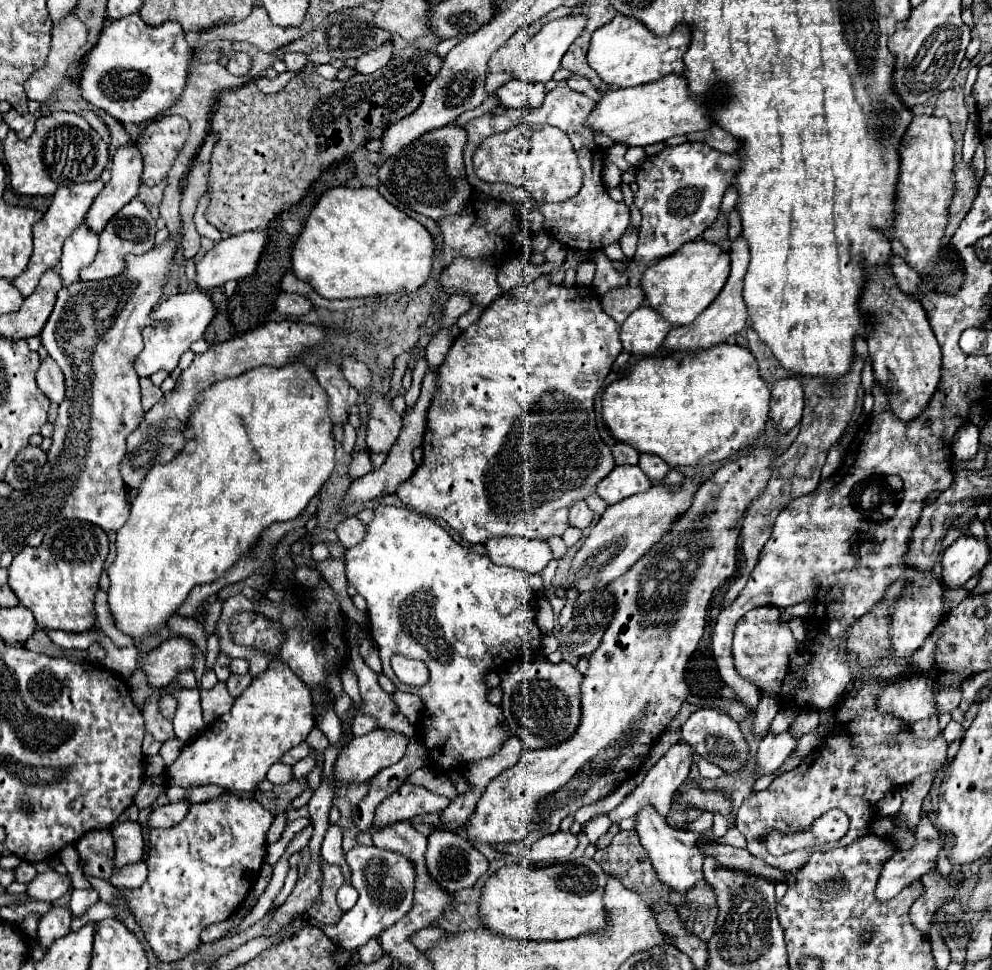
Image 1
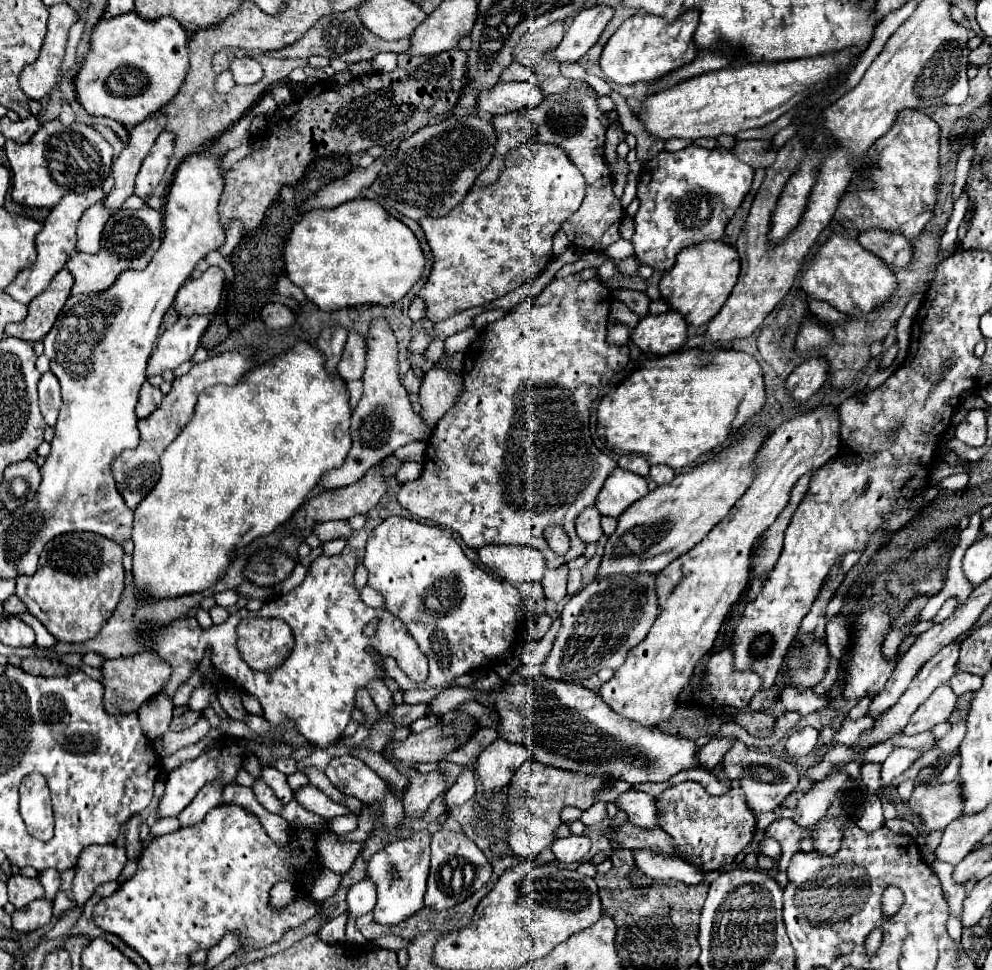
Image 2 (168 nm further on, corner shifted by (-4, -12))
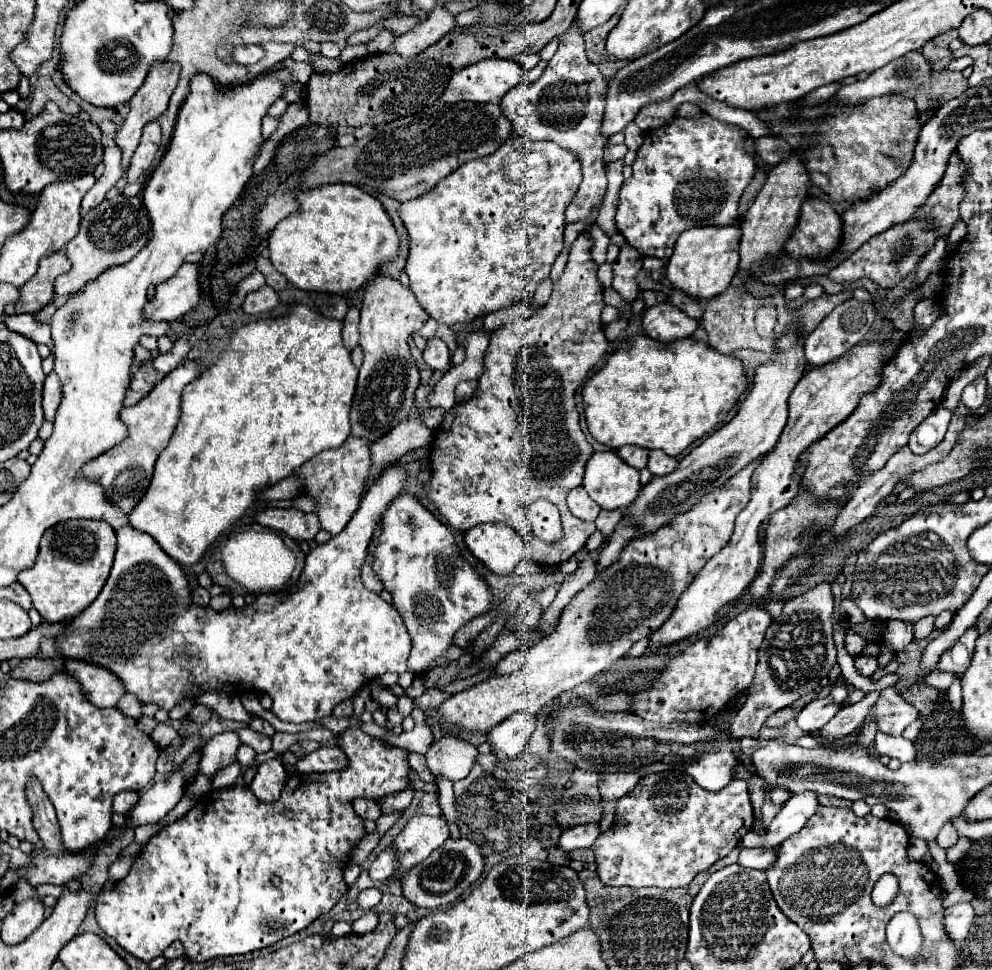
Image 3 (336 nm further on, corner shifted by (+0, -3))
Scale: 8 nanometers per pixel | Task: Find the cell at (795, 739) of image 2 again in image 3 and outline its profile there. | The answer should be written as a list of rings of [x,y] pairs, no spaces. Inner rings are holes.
[[[831,696],[813,700],[799,712],[799,716],[797,716],[799,728],[805,732],[815,732],[815,730],[823,728],[833,718],[833,714],[837,714],[837,710],[839,710],[839,704],[835,704],[831,700]]]

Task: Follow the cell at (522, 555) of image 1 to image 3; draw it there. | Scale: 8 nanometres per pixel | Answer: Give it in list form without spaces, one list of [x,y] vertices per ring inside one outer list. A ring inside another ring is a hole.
[[[481,524],[473,530],[465,532],[465,544],[473,552],[475,558],[479,558],[489,570],[495,574],[511,574],[515,572],[517,564],[531,556],[531,548],[525,544],[525,540],[507,524]]]

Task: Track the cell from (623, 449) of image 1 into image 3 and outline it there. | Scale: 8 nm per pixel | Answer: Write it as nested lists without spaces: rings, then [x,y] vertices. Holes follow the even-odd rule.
[[[623,446],[617,450],[617,454],[633,468],[643,470],[647,466],[647,458],[649,458],[649,450],[639,448],[639,446]]]

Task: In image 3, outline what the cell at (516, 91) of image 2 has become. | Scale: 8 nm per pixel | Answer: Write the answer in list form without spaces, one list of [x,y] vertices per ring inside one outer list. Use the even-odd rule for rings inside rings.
[[[481,60],[479,64],[469,66],[467,70],[459,70],[449,80],[443,102],[499,102],[507,90],[523,82],[525,72],[515,60]]]

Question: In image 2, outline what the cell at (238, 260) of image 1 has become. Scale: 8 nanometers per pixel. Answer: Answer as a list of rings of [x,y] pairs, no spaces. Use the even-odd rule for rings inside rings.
[[[209,267],[199,279],[189,279],[175,297],[175,311],[179,315],[211,315],[217,309],[223,291],[223,271]]]

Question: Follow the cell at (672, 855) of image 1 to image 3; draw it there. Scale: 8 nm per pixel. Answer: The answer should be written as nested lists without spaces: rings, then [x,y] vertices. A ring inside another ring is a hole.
[[[601,774],[599,792],[603,802],[619,802],[639,784],[637,774]]]

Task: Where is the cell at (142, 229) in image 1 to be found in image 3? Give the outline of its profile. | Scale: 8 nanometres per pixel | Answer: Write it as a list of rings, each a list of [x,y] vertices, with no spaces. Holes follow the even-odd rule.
[[[125,194],[115,196],[113,200],[101,202],[101,206],[93,208],[87,216],[83,216],[79,234],[65,246],[67,258],[71,262],[71,270],[57,278],[55,294],[57,296],[71,296],[81,290],[89,280],[97,278],[103,270],[115,264],[125,264],[133,260],[149,242],[151,236],[151,222],[149,214],[143,206],[141,194],[127,198]]]

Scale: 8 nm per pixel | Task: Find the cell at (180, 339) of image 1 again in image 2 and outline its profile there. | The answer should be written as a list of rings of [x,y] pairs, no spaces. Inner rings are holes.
[[[193,315],[179,317],[175,325],[167,327],[147,363],[147,375],[161,375],[163,369],[175,369],[177,365],[191,361],[209,321],[211,317],[207,315]]]

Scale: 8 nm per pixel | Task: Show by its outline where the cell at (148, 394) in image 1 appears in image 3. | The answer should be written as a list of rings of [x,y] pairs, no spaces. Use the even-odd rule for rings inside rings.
[[[141,366],[133,376],[131,376],[131,386],[127,390],[127,396],[125,396],[125,406],[133,406],[137,404],[141,398],[145,398],[159,382],[163,380],[163,376],[155,370],[155,368],[147,368],[147,366]]]

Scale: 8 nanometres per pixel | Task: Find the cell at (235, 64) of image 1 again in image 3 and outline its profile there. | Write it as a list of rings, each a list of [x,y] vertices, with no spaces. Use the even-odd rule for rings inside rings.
[[[237,46],[233,50],[233,62],[241,66],[251,66],[263,58],[261,46]]]

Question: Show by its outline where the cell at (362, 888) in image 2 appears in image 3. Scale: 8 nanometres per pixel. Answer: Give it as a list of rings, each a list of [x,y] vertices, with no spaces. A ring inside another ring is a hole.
[[[383,850],[369,866],[369,878],[373,882],[385,882],[393,874],[393,850]]]

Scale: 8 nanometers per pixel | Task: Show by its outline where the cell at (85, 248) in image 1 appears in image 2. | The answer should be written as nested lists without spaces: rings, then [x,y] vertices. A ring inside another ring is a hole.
[[[95,203],[83,213],[83,219],[77,227],[77,251],[97,253],[101,231],[109,219],[109,211],[105,211],[105,203]]]

